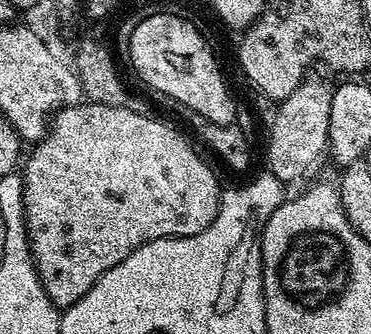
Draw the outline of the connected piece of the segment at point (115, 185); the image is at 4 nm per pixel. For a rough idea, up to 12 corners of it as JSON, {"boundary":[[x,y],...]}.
{"boundary":[[70,104],[23,171],[58,310],[221,209],[213,168],[137,108]]}

